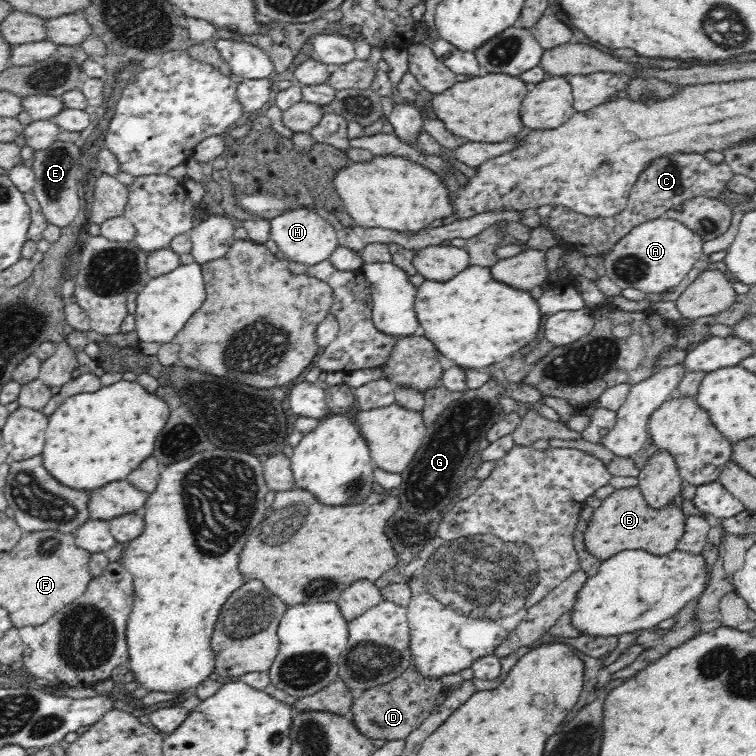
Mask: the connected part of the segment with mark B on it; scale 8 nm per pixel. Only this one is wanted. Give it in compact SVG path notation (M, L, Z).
M639 487L615 490L594 509L583 535L583 543L585 550L600 562L616 553L632 549L640 549L654 556L664 556L676 549L684 534L684 520L686 516L682 509L673 503L660 510L650 508Z

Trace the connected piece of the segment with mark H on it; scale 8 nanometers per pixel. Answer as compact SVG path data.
M286 210L286 212L269 220L270 236L279 248L279 254L287 261L302 262L306 266L314 266L329 260L338 247L338 237L330 222L310 210Z

